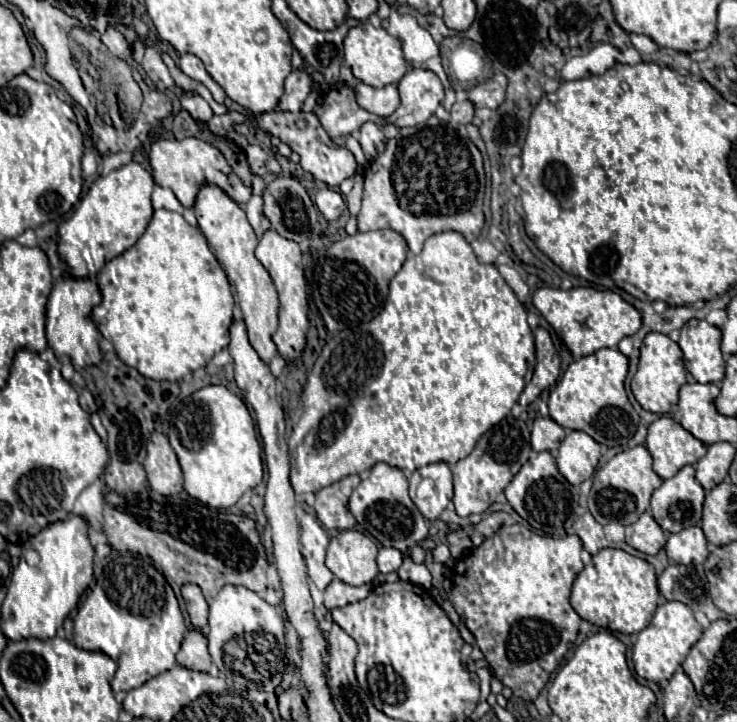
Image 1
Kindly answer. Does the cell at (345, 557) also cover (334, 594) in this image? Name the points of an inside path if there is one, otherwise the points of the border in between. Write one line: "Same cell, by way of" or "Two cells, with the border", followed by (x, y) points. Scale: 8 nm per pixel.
Two cells, with the border (334, 577), (338, 578), (339, 580), (342, 580), (345, 584), (349, 584), (349, 586), (368, 585)

